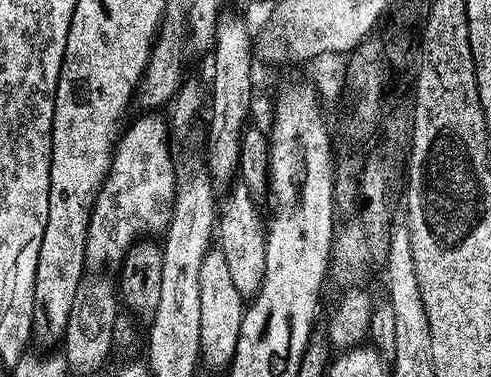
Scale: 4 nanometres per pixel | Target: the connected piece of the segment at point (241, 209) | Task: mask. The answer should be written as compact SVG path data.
M239 182L231 190L217 208L217 246L221 254L225 254L233 286L237 286L244 298L250 298L258 292L265 272L265 224L262 219L259 221L259 212L255 209L257 200L249 194L247 185Z

